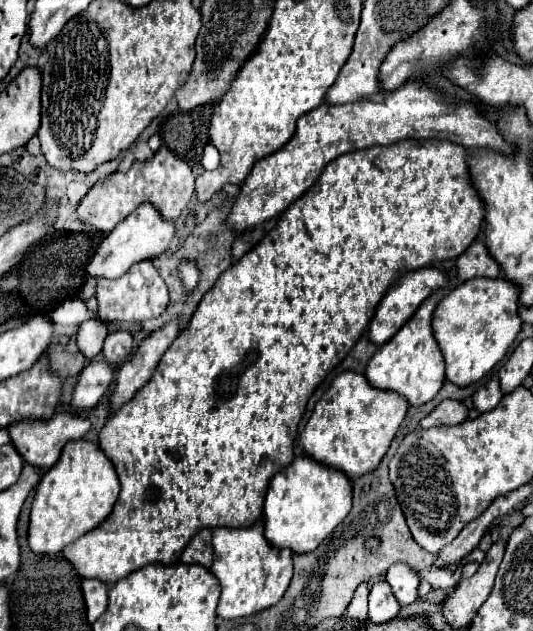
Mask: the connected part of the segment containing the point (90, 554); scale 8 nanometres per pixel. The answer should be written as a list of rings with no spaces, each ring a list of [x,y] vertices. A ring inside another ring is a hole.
[[[423,139],[423,141],[397,141],[387,147],[377,147],[377,157],[371,157],[369,151],[351,151],[333,159],[315,181],[315,185],[303,193],[291,207],[281,215],[275,229],[259,241],[255,249],[245,253],[237,263],[233,263],[215,285],[205,293],[201,303],[197,305],[189,325],[179,333],[173,345],[165,351],[159,361],[155,375],[151,381],[135,395],[135,399],[127,401],[121,409],[115,411],[99,431],[99,447],[111,459],[117,469],[121,481],[119,499],[111,511],[111,515],[93,531],[79,537],[75,543],[63,549],[63,557],[73,563],[81,577],[95,577],[103,583],[115,583],[129,575],[131,571],[147,565],[147,563],[163,563],[175,565],[183,547],[189,543],[191,535],[203,527],[249,527],[263,517],[263,501],[273,475],[277,475],[287,463],[293,459],[293,443],[297,425],[305,413],[305,405],[315,391],[315,387],[325,379],[325,375],[343,359],[349,349],[363,335],[369,325],[375,307],[383,299],[385,291],[399,281],[405,273],[415,271],[419,267],[427,267],[441,261],[457,259],[481,233],[485,219],[485,203],[473,185],[469,171],[469,151],[451,141],[439,139]]]

